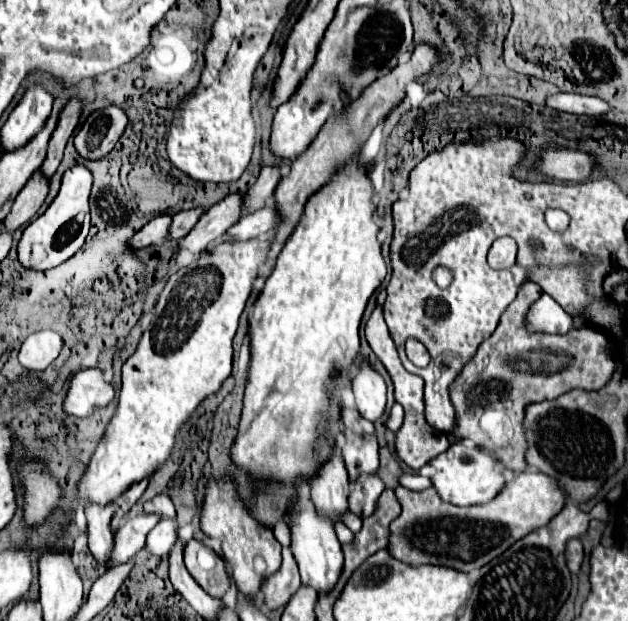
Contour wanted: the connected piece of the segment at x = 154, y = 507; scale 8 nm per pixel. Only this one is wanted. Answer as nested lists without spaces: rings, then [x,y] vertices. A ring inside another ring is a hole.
[[[157,495],[145,503],[145,513],[155,513],[163,519],[175,519],[175,507],[167,495]]]

